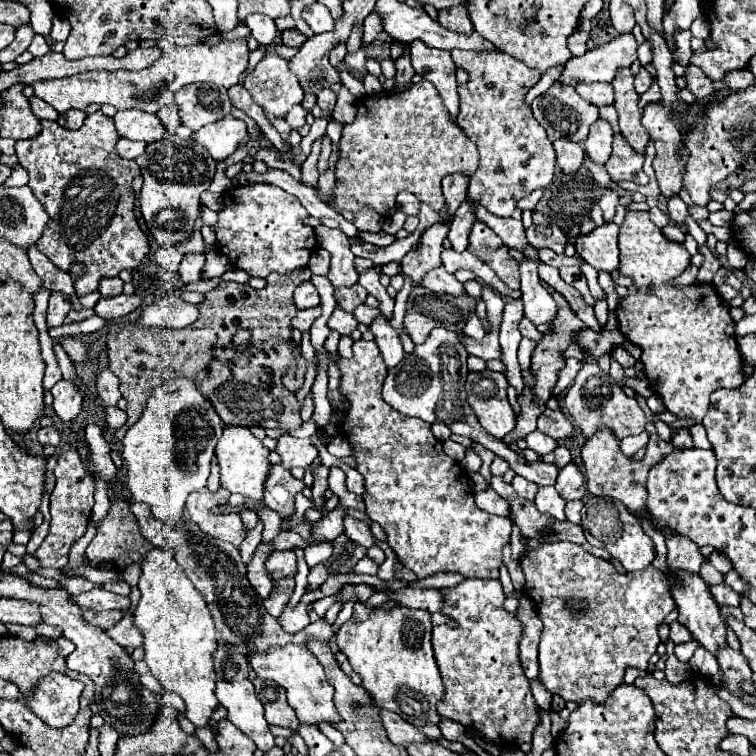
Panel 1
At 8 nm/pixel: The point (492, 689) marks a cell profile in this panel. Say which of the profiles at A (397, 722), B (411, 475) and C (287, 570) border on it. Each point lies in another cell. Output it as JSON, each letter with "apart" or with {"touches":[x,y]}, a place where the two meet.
{"A":"apart","B":{"touches":[481,578]},"C":"apart"}

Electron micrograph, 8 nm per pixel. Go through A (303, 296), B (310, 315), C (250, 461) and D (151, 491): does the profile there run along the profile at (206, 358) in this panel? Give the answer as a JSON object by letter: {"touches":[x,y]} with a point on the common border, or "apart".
{"A":{"touches":[293,293]},"B":{"touches":[293,318]},"C":{"touches":[237,426]},"D":{"touches":[160,384]}}

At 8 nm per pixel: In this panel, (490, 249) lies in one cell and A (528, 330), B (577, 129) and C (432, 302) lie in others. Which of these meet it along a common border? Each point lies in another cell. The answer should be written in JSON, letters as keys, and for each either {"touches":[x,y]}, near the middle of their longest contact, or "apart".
{"A":"apart","B":"apart","C":"apart"}

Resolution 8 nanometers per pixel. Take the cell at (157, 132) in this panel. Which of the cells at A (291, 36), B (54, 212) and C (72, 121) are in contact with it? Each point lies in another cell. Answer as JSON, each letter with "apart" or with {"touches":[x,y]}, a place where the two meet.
{"A":"apart","B":{"touches":[116,128]},"C":"apart"}

